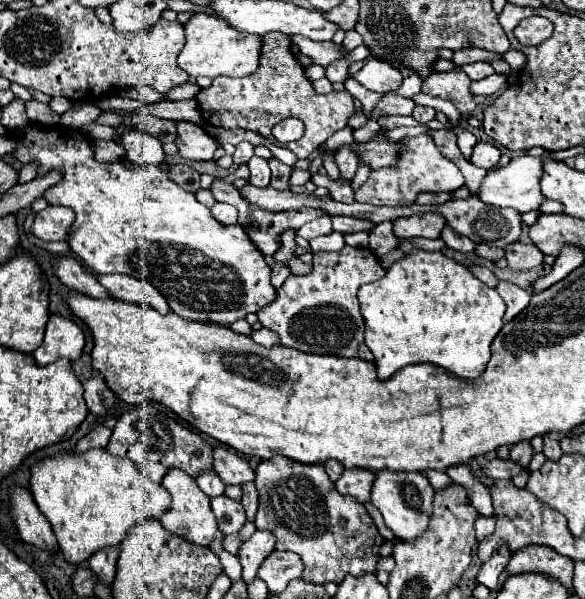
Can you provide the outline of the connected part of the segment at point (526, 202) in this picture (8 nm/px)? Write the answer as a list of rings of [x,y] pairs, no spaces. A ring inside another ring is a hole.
[[[525,154],[521,158],[511,160],[507,166],[503,166],[499,170],[489,170],[477,192],[479,200],[483,200],[485,204],[491,204],[491,206],[499,206],[499,208],[513,208],[519,214],[537,210],[541,206],[541,202],[545,200],[543,194],[539,192],[539,176],[543,174],[542,164],[541,157]]]

